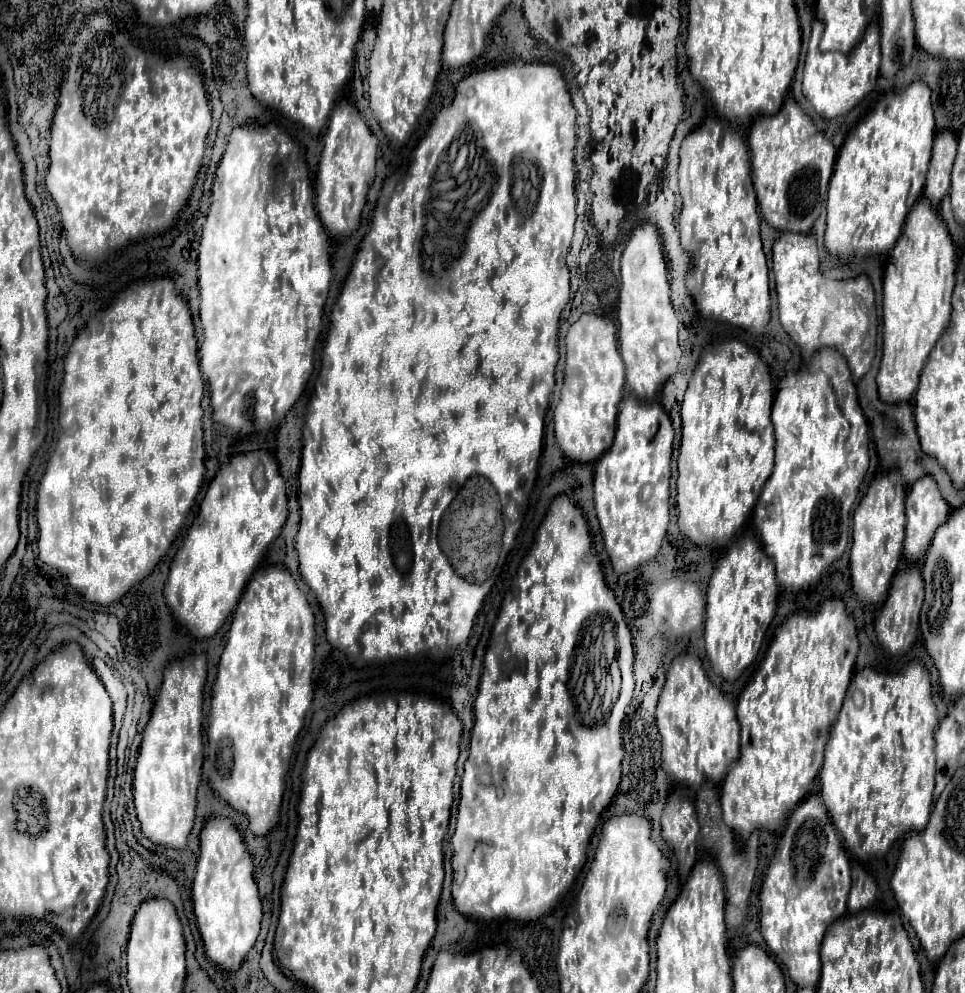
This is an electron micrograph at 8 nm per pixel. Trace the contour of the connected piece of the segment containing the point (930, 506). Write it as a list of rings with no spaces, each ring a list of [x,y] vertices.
[[[929,474],[909,488],[905,504],[907,536],[903,542],[903,554],[907,560],[919,562],[925,556],[935,530],[947,520],[949,510],[949,504]]]

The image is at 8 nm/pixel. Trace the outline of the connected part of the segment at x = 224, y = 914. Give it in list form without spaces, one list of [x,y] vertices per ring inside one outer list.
[[[221,816],[207,818],[201,830],[201,852],[191,900],[205,952],[223,970],[237,970],[259,934],[261,900],[253,880],[253,870],[253,856],[247,852],[235,822]]]

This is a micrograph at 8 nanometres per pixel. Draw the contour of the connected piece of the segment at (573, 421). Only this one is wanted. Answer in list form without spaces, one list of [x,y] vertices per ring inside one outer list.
[[[583,314],[567,338],[565,384],[555,408],[555,438],[565,456],[577,462],[597,460],[613,442],[617,406],[625,396],[625,366],[617,348],[615,324],[597,314]]]

